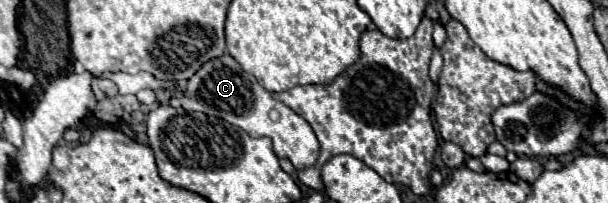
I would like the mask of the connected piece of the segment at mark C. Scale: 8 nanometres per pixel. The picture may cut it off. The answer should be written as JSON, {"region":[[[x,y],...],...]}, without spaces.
{"region":[[[224,53],[222,57],[210,59],[202,65],[186,83],[184,93],[178,97],[180,107],[186,111],[202,111],[212,117],[220,117],[234,127],[240,127],[250,137],[270,137],[274,143],[274,153],[278,159],[290,159],[296,169],[308,169],[316,163],[320,155],[318,139],[298,113],[274,99],[250,73],[246,73],[234,57]]]}

